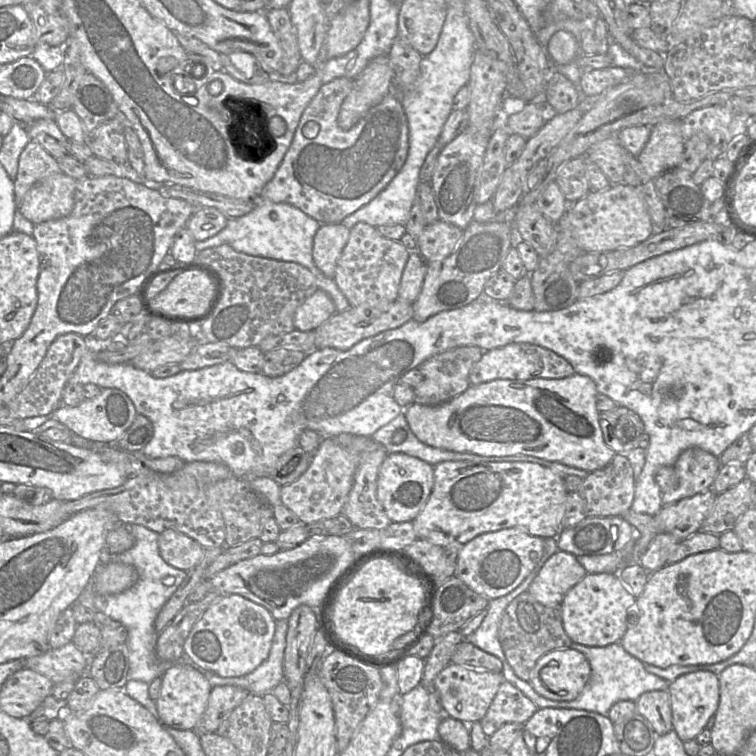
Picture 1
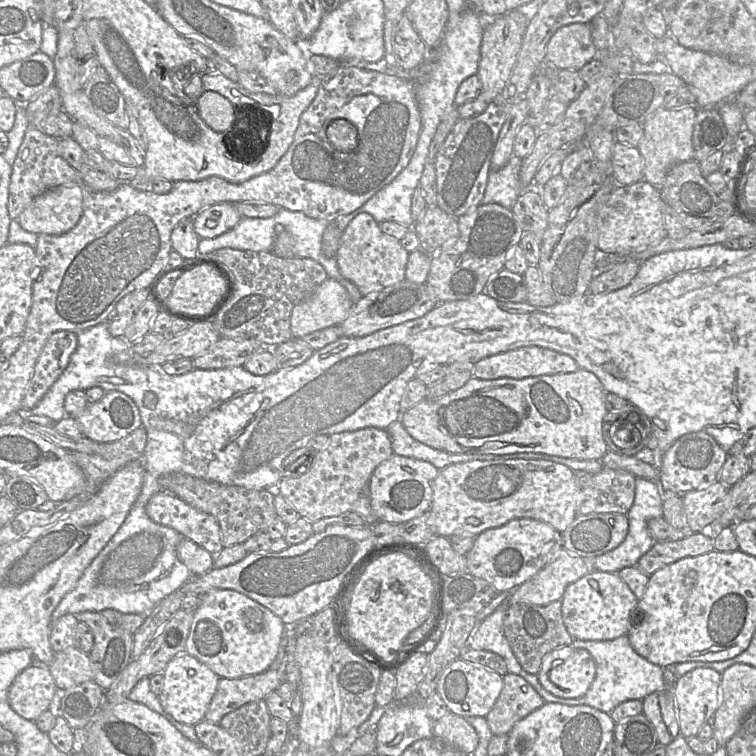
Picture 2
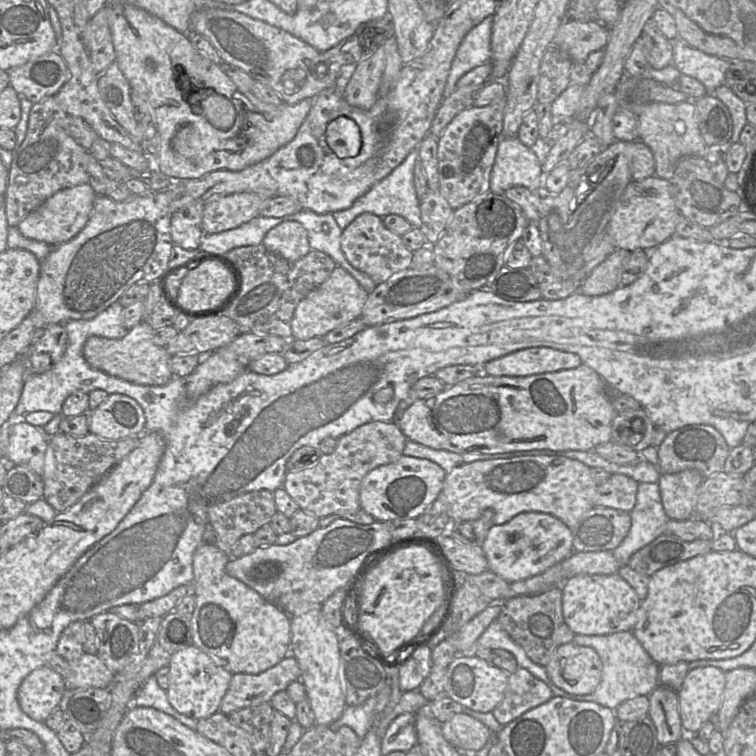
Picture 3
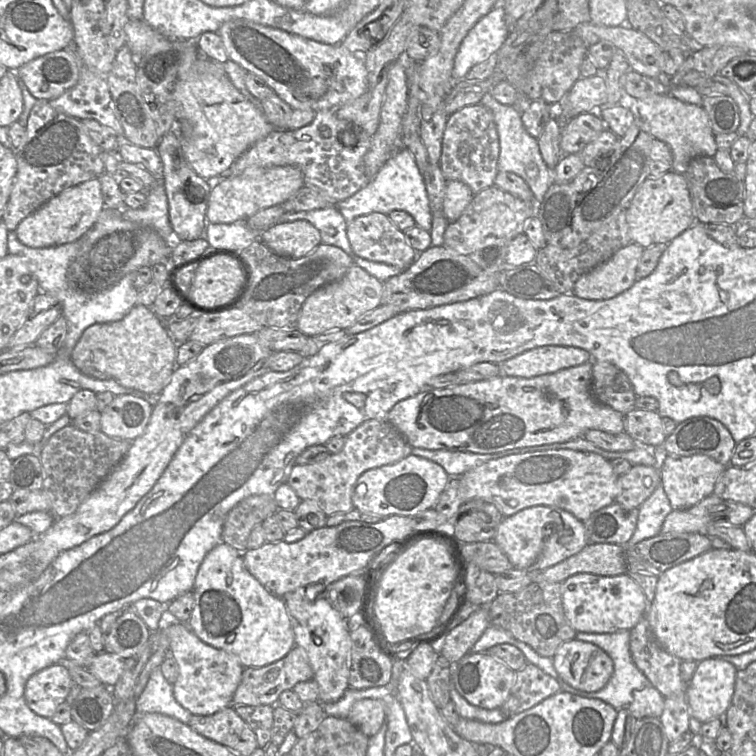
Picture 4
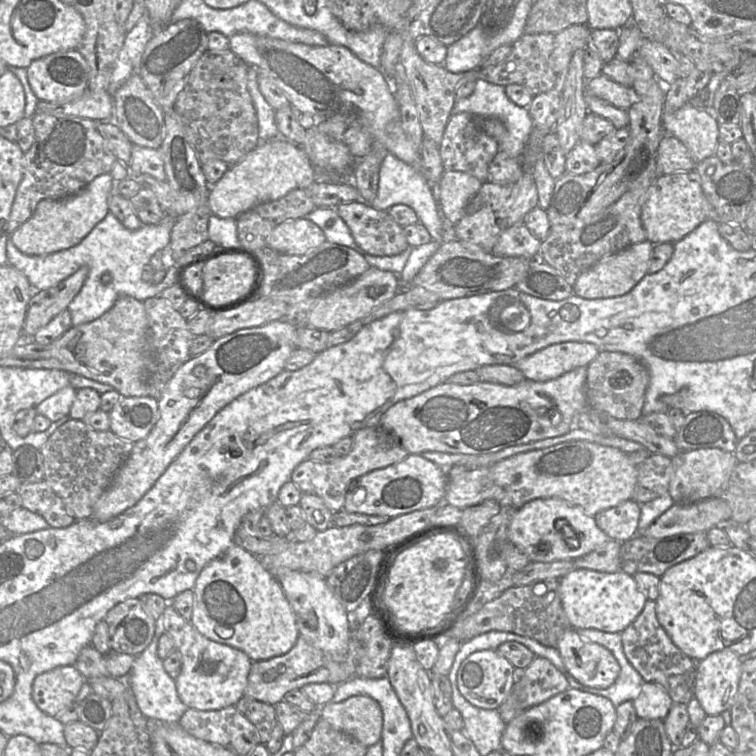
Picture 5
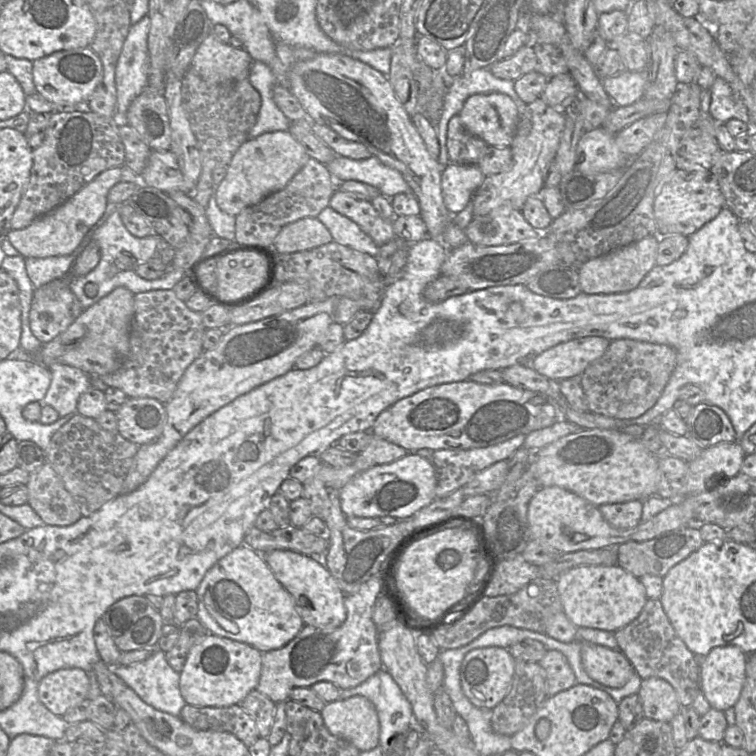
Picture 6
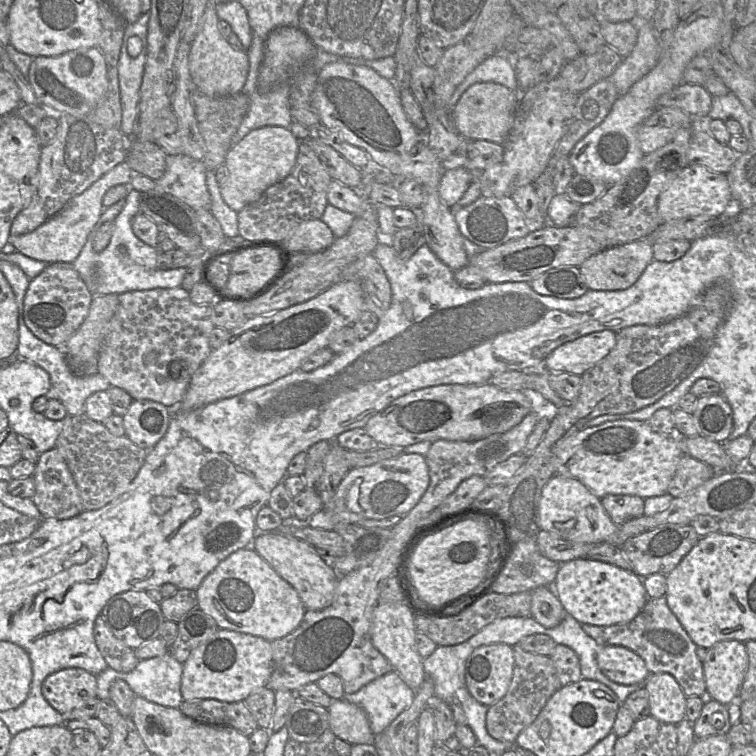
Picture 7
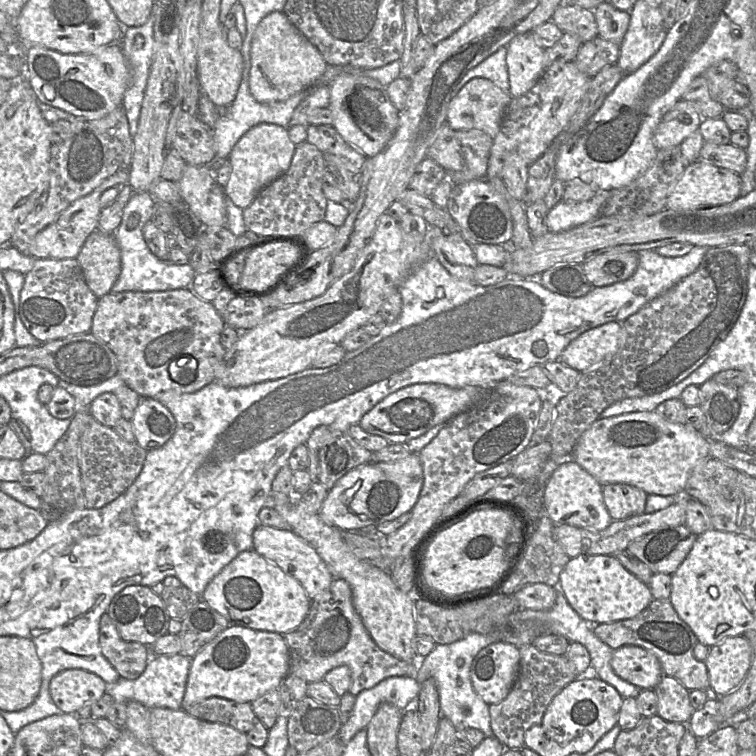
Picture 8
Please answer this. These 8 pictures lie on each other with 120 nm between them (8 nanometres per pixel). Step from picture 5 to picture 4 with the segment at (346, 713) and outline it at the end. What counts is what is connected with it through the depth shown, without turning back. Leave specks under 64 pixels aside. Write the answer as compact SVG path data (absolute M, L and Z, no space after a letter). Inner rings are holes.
M380 699L358 700L346 719L370 738L380 730L386 720L386 704Z

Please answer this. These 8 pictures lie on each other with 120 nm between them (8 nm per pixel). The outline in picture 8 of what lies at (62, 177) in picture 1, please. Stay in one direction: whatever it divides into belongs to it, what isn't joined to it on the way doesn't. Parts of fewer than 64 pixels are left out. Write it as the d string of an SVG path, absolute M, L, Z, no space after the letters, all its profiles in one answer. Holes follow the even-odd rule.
M121 167L113 175L106 178L91 193L74 201L68 208L60 213L53 223L49 224L35 236L30 245L30 255L36 259L77 258L88 236L98 228L98 220L102 210L100 206L102 193L111 187L121 187L127 184L128 180L129 169Z

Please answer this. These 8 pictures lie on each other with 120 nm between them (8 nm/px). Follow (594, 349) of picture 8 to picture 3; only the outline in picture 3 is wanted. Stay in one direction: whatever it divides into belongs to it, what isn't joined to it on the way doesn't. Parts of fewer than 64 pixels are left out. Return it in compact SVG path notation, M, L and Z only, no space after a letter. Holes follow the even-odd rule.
M550 347L521 349L486 362L483 373L490 376L525 377L574 369L582 364L579 355Z

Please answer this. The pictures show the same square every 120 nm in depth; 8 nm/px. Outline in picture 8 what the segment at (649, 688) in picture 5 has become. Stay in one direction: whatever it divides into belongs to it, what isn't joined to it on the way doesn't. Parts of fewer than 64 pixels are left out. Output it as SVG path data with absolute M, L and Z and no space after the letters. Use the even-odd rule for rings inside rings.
M663 675L654 688L658 698L657 715L666 721L688 724L695 711L690 703L689 690L672 676Z

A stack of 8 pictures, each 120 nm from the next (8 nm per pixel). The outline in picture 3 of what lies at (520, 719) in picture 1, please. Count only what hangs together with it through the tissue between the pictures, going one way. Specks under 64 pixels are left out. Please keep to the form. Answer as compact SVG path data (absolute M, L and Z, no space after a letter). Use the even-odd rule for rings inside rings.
M518 667L509 674L504 698L492 713L504 726L552 697L551 689L543 681L533 676L527 669Z

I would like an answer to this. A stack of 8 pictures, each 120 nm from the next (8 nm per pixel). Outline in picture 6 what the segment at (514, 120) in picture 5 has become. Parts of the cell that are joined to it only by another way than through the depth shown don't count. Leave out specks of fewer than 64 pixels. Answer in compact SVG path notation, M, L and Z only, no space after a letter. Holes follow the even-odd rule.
M489 68L476 69L452 78L444 97L442 112L435 123L439 145L446 146L448 122L454 115L459 114L467 98L473 94L493 92L503 93L512 98L516 104L519 119L526 103L516 94L514 81L494 76Z

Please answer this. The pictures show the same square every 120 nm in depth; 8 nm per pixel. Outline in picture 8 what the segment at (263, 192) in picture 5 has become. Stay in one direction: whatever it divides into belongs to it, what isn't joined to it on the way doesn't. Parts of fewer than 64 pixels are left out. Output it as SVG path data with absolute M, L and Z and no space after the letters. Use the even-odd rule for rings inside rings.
M269 123L254 126L240 138L227 159L232 172L224 187L225 195L236 206L247 208L264 187L286 173L295 149L296 145L289 138L288 127Z

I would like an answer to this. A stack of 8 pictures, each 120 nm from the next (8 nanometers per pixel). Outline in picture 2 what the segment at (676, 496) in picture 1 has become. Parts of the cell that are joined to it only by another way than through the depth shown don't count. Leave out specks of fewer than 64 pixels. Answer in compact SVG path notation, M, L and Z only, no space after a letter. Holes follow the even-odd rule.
M689 432L663 453L658 468L658 481L663 492L685 494L718 481L728 453L706 432Z

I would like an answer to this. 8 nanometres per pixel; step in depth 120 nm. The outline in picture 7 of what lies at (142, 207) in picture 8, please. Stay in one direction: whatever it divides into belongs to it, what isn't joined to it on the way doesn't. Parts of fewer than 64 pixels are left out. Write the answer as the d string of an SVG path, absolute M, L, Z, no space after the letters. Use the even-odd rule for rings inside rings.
M130 188L124 208L113 221L114 230L109 244L101 252L95 252L93 248L94 239L90 239L89 242L85 242L78 257L72 263L93 297L181 286L187 268L158 268L159 248L145 244L132 230L132 219L139 212L139 199L140 192Z

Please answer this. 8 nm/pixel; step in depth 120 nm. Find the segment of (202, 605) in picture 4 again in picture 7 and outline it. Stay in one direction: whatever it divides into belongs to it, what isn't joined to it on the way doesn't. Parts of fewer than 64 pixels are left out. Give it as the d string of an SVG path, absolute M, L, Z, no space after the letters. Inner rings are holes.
M252 547L239 549L219 563L196 592L198 607L213 617L220 629L259 636L270 642L293 632L307 610L295 588Z

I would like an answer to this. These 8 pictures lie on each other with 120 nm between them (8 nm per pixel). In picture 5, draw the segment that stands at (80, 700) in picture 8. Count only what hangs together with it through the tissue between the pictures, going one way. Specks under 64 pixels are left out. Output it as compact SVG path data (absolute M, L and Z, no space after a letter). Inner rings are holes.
M74 665L59 666L35 677L32 698L41 711L55 717L75 702L85 681Z

